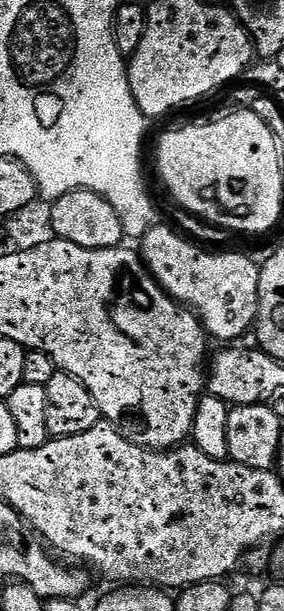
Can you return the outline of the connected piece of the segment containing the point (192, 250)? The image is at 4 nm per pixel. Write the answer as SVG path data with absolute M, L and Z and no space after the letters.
M155 224L140 243L142 260L154 281L172 299L194 311L198 320L204 326L206 335L223 342L231 344L245 335L256 325L259 302L259 278L261 277L260 265L253 262L243 254L209 254L187 242L175 234L169 227Z

